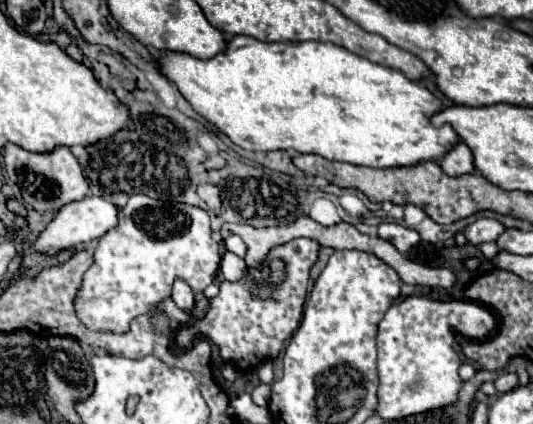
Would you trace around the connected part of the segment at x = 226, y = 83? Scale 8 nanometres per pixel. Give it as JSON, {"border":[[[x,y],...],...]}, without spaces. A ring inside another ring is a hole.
{"border":[[[235,36],[233,40],[227,42],[227,50],[219,52],[215,58],[211,60],[197,60],[189,54],[177,54],[177,52],[163,52],[163,60],[159,62],[163,68],[163,74],[177,84],[177,88],[181,90],[181,94],[187,98],[187,102],[203,116],[207,118],[211,124],[215,124],[223,134],[227,134],[231,138],[233,144],[245,148],[245,150],[295,150],[299,154],[317,154],[323,156],[327,160],[335,160],[335,162],[349,162],[349,164],[357,164],[357,166],[369,166],[369,168],[399,168],[399,166],[415,166],[427,160],[435,160],[439,162],[457,142],[459,136],[453,128],[433,128],[431,126],[431,116],[435,112],[439,112],[439,108],[443,108],[441,100],[431,94],[427,88],[411,82],[403,72],[395,70],[395,68],[387,68],[381,64],[375,64],[367,58],[361,58],[353,52],[349,52],[343,46],[331,44],[331,42],[259,42],[251,36]]]}

